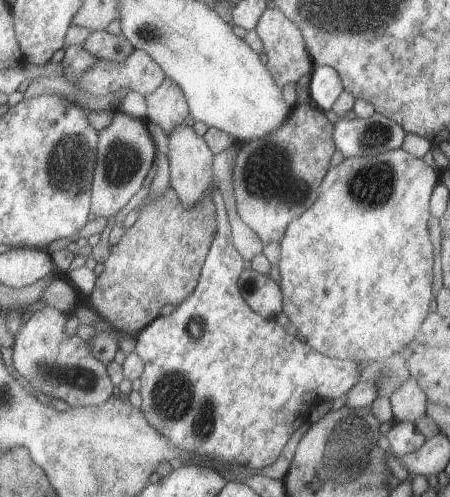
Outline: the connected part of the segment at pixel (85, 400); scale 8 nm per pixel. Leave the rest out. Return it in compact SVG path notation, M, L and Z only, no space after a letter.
M48 305L36 311L22 332L17 336L14 348L16 368L26 376L32 386L51 398L62 398L72 407L91 407L104 404L112 396L112 382L108 378L104 362L96 358L88 342L77 334L66 332L71 314Z

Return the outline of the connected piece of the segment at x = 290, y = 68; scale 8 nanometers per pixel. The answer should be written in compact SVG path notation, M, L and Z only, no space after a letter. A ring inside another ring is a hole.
M269 6L256 25L256 32L263 42L265 65L268 72L272 74L274 82L282 91L286 84L297 84L298 80L306 74L311 74L314 70L313 60L309 55L306 42L300 28L296 26L285 14L276 6Z

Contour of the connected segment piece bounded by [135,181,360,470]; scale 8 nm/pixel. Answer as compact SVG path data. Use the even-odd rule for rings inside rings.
M215 181L213 188L212 198L214 199L214 206L216 206L216 234L214 240L212 240L208 256L202 267L201 275L194 292L184 302L177 305L172 313L166 316L160 315L156 317L148 324L147 328L144 328L141 334L135 337L136 354L144 360L145 364L142 376L139 378L141 380L141 389L139 390L142 397L141 409L147 417L148 422L162 436L166 436L178 450L190 452L190 454L198 454L198 456L208 456L208 458L214 458L214 460L220 460L220 462L226 462L226 464L240 464L254 468L254 470L260 470L266 468L266 466L270 466L270 464L274 464L278 460L282 448L286 446L286 442L290 440L292 434L294 434L299 426L308 422L313 406L322 402L323 398L333 400L346 395L346 392L358 383L358 378L360 378L360 363L320 354L320 352L314 350L307 342L301 342L300 338L288 334L276 319L264 318L248 306L248 303L244 300L240 292L238 284L239 276L246 268L245 260L240 256L240 252L234 246L224 198Z

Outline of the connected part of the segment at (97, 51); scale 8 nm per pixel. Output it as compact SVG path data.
M107 30L93 31L86 38L84 48L97 59L108 59L116 62L124 62L135 49L124 35L113 35Z

